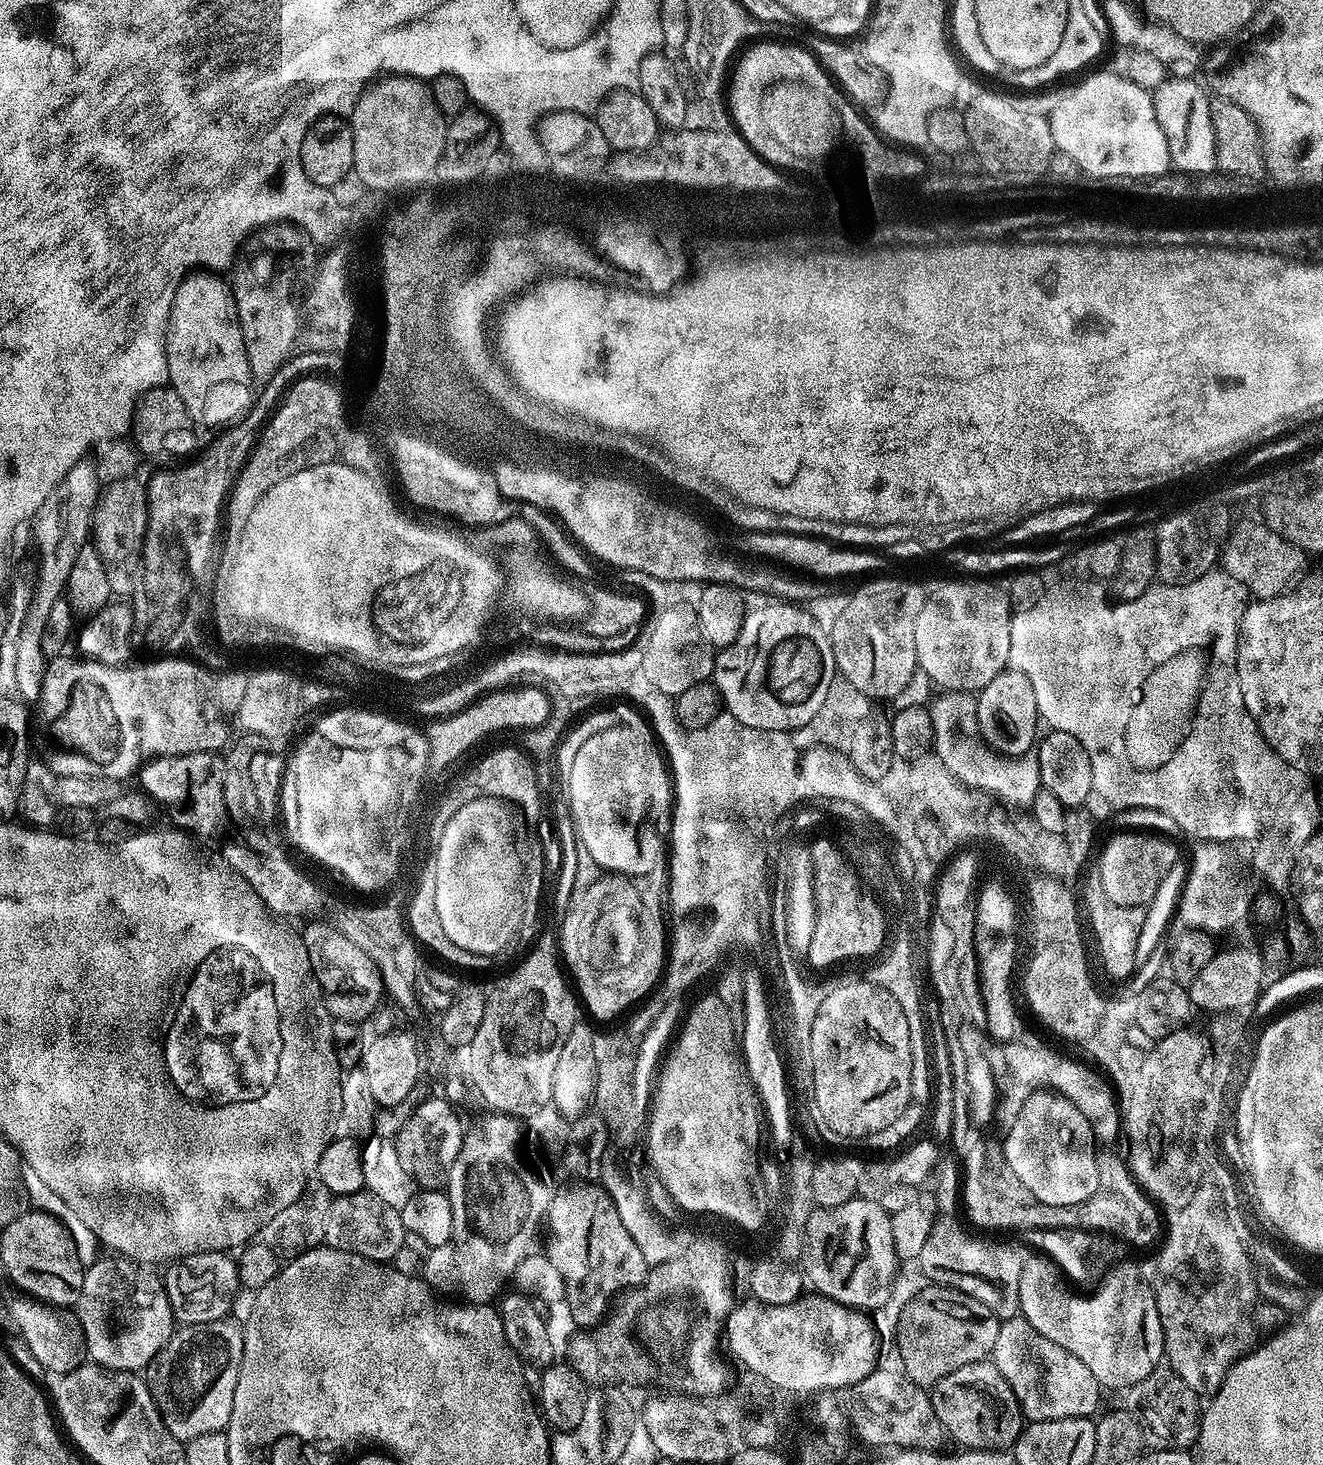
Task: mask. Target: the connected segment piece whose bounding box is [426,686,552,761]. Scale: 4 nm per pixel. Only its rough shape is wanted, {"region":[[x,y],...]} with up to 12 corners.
{"region":[[505,686],[436,718],[432,760],[467,753],[495,732],[540,728],[552,712],[540,688]]}

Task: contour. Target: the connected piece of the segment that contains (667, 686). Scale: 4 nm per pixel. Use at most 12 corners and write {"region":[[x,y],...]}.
{"region":[[657,611],[642,676],[675,698],[712,674],[698,614]]}

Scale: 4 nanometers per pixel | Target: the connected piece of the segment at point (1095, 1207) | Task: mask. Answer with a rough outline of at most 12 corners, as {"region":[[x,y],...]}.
{"region":[[1104,1176],[1084,1204],[1016,1206],[1012,1228],[1159,1241],[1157,1205],[1130,1177]]}

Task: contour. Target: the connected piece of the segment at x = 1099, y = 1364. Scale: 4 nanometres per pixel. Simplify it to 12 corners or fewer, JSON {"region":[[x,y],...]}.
{"region":[[1024,1256],[1019,1315],[1101,1389],[1161,1367],[1156,1294],[1117,1263],[1071,1296],[1055,1261]]}

